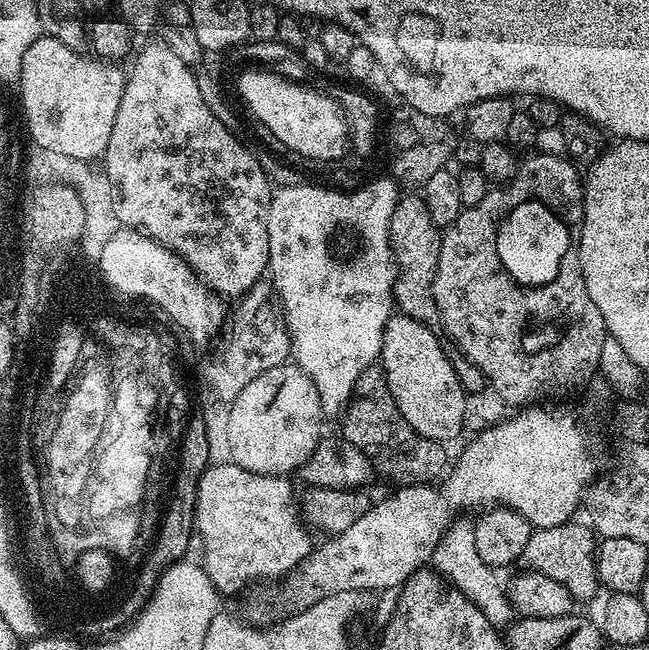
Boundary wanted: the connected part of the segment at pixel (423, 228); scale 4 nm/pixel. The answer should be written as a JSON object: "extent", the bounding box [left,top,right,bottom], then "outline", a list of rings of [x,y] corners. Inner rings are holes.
{"extent":[390,195,441,330],"outline":[[[401,195],[390,218],[392,254],[398,269],[393,288],[394,304],[403,315],[433,330],[441,327],[438,306],[434,302],[434,274],[438,270],[441,235],[441,229],[437,228],[434,218],[430,218],[430,210],[426,210],[423,195]]]}

